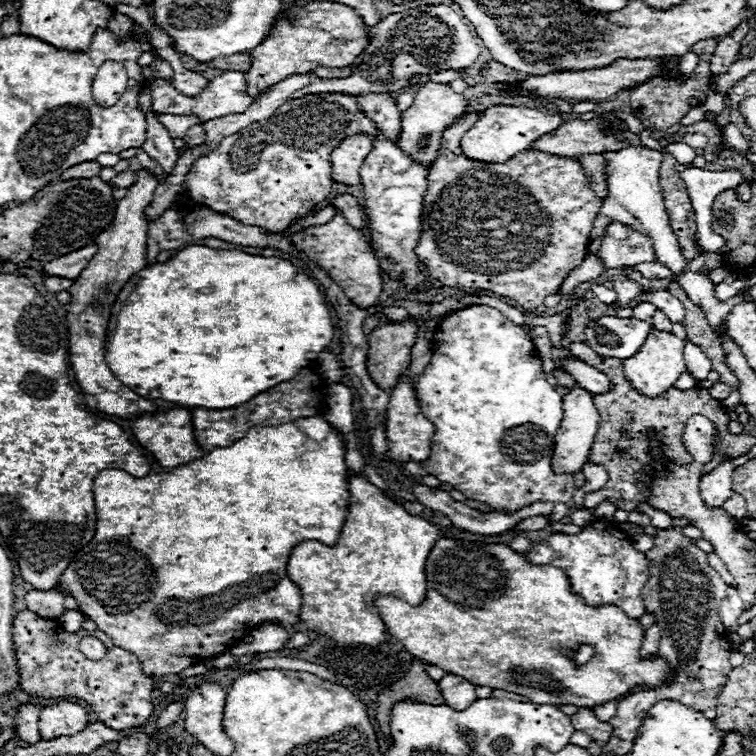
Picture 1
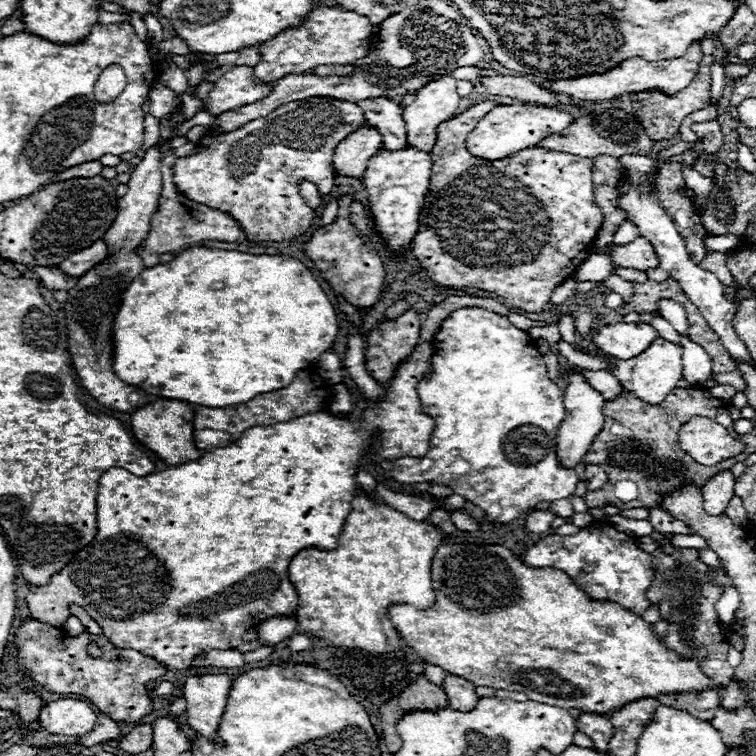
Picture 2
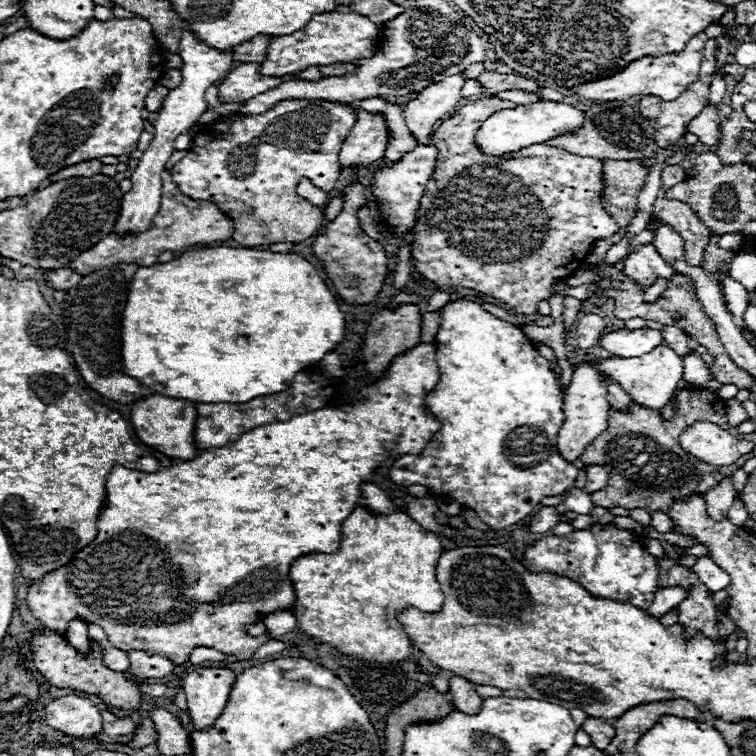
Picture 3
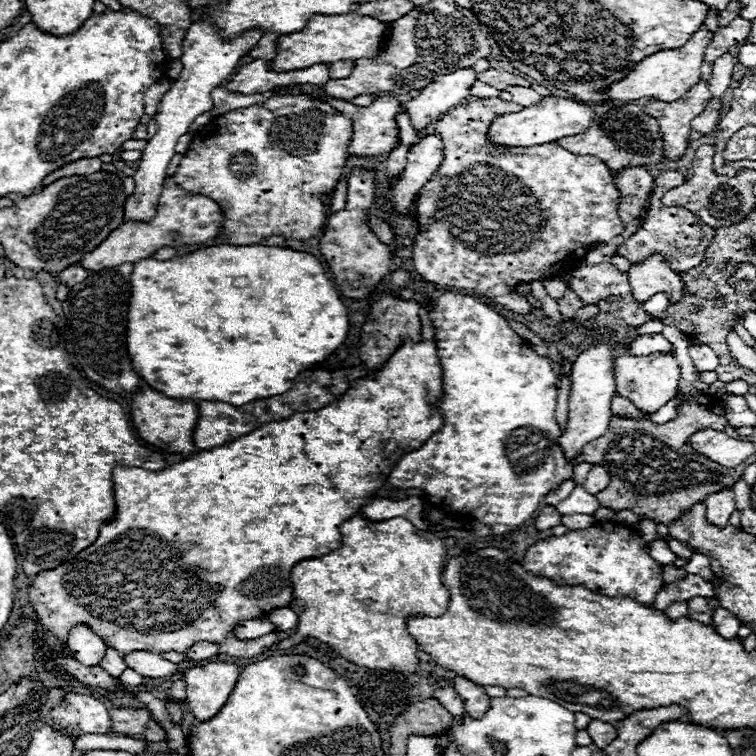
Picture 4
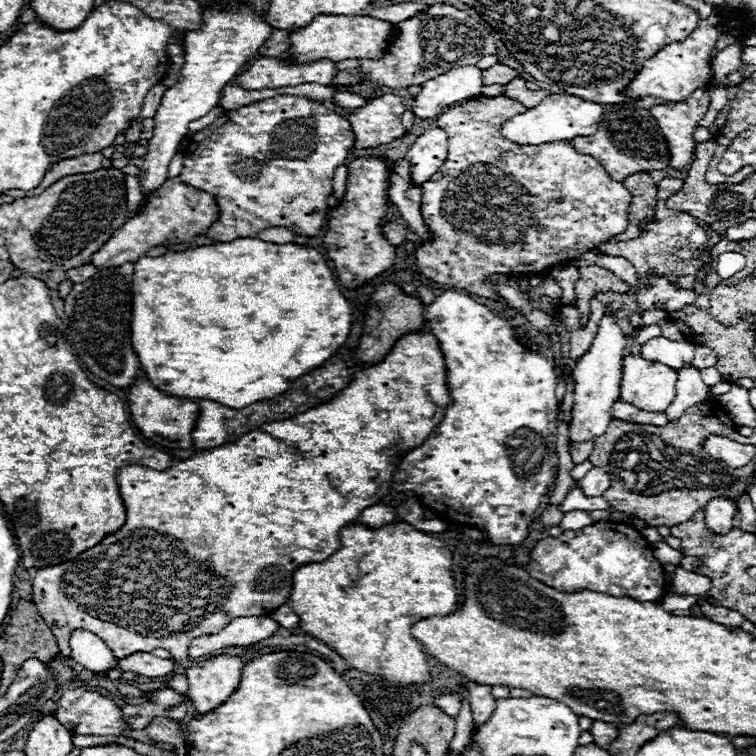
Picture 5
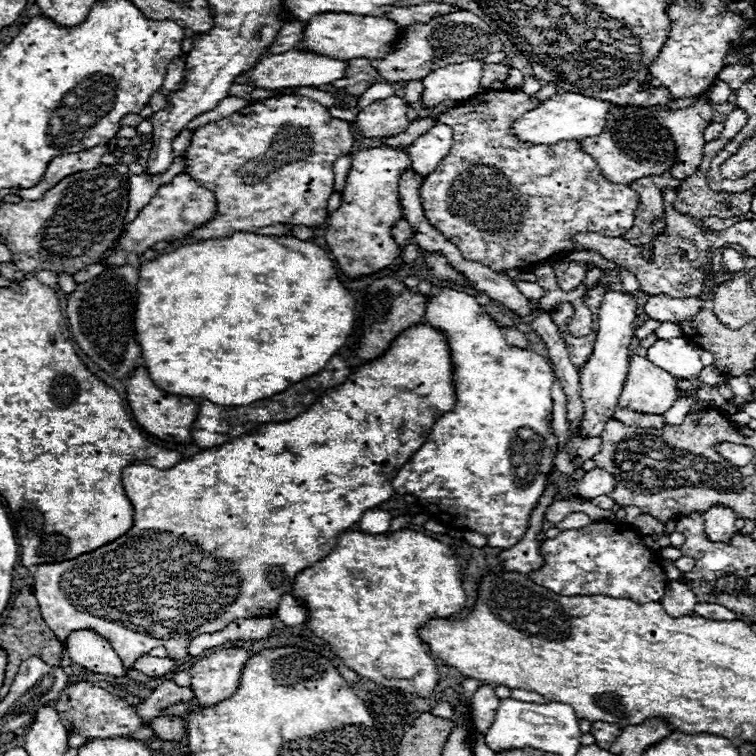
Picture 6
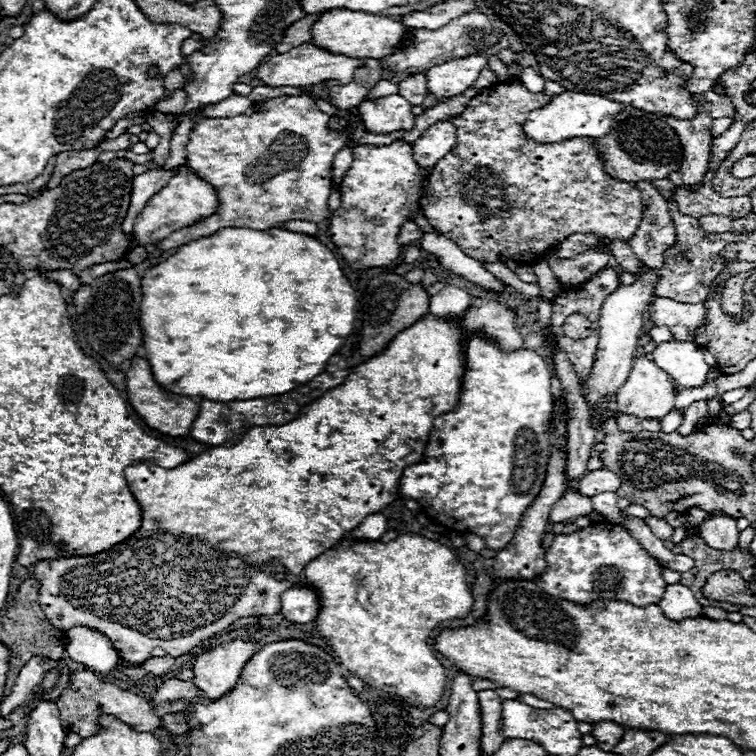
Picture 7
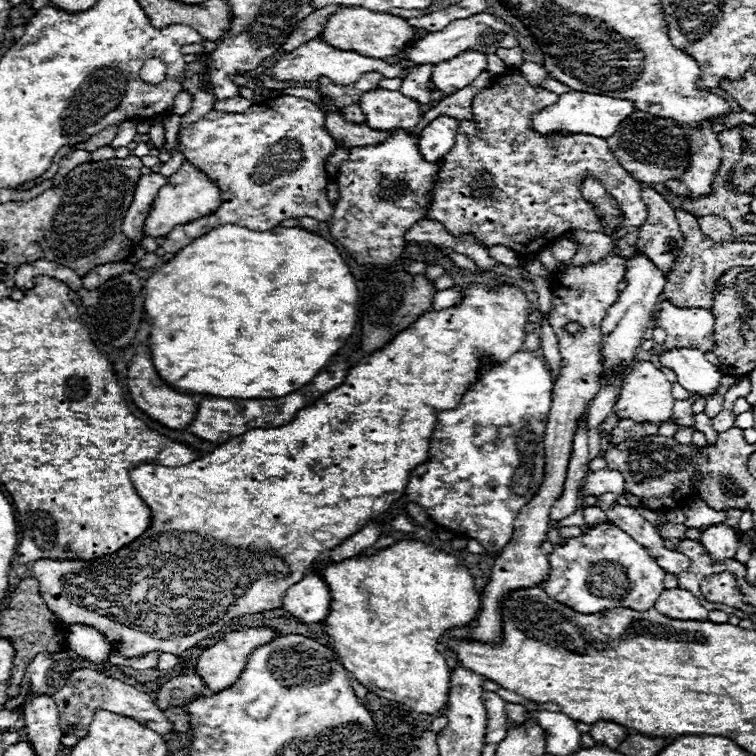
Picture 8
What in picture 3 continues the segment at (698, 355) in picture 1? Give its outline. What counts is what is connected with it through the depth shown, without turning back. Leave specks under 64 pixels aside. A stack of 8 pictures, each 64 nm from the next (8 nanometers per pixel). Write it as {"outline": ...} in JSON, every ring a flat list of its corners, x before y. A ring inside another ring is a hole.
{"outline":[[690,354,684,358,684,382,692,388,706,388,710,382,710,370,704,366,700,356]]}

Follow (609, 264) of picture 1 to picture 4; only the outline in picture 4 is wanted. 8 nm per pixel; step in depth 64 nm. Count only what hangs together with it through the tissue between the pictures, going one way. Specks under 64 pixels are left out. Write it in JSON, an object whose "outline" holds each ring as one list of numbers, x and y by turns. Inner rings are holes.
{"outline":[[652,256,642,264,632,264,630,270,630,286,632,294,638,302,646,302,656,292,664,292,668,300,680,302,682,294,686,294,684,284,680,282,680,276,668,268,668,264,662,262,660,256]]}

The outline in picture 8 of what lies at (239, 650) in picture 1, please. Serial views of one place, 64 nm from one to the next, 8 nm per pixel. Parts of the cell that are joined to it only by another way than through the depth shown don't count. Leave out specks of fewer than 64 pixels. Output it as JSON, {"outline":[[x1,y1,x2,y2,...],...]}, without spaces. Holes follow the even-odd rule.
{"outline":[[312,570,300,584,294,584,286,596,282,608,304,624,318,624,326,620,330,608,330,590,324,578]]}

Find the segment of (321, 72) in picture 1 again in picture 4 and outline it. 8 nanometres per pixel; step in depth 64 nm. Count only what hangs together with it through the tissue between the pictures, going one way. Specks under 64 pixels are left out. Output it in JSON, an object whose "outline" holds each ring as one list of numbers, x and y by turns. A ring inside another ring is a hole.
{"outline":[[352,60,334,62,334,64,332,64,332,72,330,72,330,76,332,76,332,78,348,78,348,76,352,74,354,66,356,66,356,64,354,64]]}

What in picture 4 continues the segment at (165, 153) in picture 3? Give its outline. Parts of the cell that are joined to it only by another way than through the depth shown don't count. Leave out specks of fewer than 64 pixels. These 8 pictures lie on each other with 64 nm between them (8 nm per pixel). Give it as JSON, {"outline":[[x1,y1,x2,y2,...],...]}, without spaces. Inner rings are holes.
{"outline":[[200,20,194,22,182,42,182,72,176,78,176,82,172,82,170,90,164,94,164,98,158,104,156,110,156,132,154,136,148,140,142,158,140,158,140,166,136,168,134,174,134,182,136,182,136,192,132,198,126,200,126,222,128,220,150,220,154,216,156,210,156,200,162,192,162,182,166,178,166,168,170,158,176,154,176,140,188,132,190,124,194,122,194,118,198,118,204,112,210,112,214,102,212,102,212,90,222,86,230,74,236,72,242,56,246,52,250,52,258,40,262,38,264,30,260,28,252,28,246,30,238,36,234,36,232,40,224,40,218,32,216,26,208,20]]}

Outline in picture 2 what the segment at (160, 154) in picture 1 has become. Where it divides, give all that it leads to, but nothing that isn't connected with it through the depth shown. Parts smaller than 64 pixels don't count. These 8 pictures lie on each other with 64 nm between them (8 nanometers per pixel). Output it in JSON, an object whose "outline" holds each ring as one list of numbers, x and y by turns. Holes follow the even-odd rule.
{"outline":[[146,114,146,120,144,120,144,143,142,150,146,152,152,144,156,144,160,140,160,126,158,126,158,120,150,114],[172,160,162,162,162,198,160,208,152,216,150,232,142,240,140,248,136,248,136,254,142,258,146,266,154,266,158,262,158,256,164,252,180,252,186,248,186,244,194,244,200,240,220,240,220,242,246,242,244,232,240,230,238,222,230,218,228,214,214,210,206,204,198,204,188,200,184,194,178,192,178,188,172,184]]}

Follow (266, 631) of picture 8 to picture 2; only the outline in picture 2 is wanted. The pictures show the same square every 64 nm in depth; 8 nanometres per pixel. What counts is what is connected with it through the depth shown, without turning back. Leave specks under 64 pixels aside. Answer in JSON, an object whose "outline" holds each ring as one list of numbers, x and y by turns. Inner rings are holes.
{"outline":[[206,674,188,676,184,682,186,718,196,734,210,738,216,734,222,712,226,708,232,678,228,674]]}

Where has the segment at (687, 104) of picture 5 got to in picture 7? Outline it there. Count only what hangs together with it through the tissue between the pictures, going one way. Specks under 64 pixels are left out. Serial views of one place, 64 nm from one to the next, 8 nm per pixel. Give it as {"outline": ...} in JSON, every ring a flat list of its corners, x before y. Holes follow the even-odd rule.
{"outline":[[700,112,694,120,678,120,664,116,672,128,676,128,676,134,680,136,680,142,684,144,684,162,674,176,670,176,670,182,674,186,690,186,692,190,698,188,706,172,710,170,710,156,712,156,712,118,706,112]]}

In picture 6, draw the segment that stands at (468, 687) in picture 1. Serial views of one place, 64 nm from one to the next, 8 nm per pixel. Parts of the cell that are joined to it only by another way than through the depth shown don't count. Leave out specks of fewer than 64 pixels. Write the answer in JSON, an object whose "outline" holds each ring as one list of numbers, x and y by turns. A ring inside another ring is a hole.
{"outline":[[480,686,472,696,472,716,474,716,474,728,482,734,488,732,488,728,494,722,496,710,498,710,500,698,496,698,492,686]]}

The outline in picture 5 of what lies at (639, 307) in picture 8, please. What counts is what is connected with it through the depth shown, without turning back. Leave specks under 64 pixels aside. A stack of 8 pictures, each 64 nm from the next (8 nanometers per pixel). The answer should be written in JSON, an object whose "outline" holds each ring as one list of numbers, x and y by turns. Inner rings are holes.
{"outline":[[606,310,592,348,574,366,574,408,570,422,570,440,586,442,602,436,612,420,612,404,620,396,622,378,622,358,626,354,626,334,616,320,616,310]]}

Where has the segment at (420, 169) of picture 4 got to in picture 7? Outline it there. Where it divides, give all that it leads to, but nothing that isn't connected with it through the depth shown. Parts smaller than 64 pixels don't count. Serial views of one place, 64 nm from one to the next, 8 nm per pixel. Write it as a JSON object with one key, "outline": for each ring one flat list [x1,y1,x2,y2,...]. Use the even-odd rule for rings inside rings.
{"outline":[[440,120,432,124,414,144,414,160,422,168,432,168,436,166,438,160,442,160,452,146,456,144,456,126,448,120]]}

